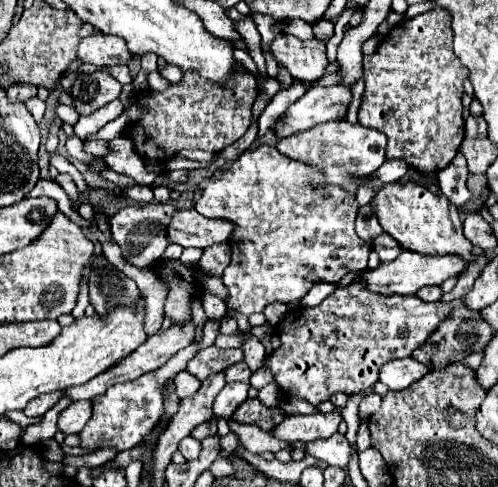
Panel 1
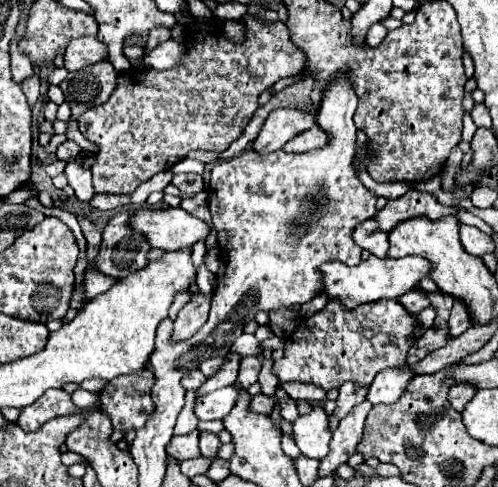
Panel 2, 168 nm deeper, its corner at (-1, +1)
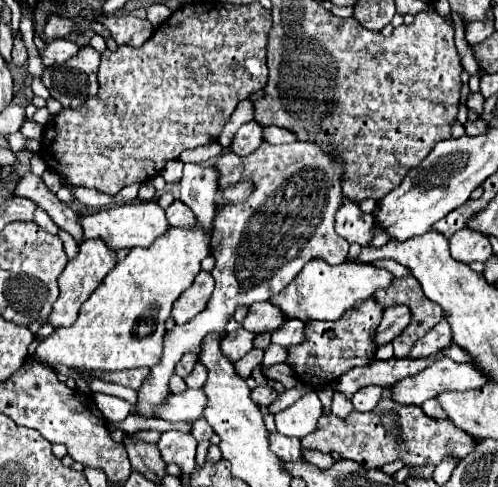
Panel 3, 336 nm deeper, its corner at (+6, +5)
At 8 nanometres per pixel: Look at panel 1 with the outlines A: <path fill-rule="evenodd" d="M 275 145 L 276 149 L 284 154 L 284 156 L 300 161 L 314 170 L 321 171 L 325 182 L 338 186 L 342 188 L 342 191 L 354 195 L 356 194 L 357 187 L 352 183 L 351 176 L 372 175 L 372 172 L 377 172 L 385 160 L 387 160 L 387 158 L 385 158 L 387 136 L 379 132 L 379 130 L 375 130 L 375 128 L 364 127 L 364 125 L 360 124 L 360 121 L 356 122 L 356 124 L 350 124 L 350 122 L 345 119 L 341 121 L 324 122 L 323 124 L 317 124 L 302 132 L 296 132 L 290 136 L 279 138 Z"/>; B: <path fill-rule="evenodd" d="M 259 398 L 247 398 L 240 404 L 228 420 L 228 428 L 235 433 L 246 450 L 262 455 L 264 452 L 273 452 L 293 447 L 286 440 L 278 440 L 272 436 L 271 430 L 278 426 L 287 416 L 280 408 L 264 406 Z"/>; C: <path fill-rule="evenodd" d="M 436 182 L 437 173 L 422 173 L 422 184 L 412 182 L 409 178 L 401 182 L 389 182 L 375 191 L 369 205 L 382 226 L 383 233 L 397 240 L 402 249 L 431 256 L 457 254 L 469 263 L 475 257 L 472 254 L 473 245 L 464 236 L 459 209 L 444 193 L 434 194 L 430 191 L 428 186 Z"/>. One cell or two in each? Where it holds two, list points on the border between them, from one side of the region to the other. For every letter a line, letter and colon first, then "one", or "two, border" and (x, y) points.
A: one
B: two, border (231, 419), (240, 423), (257, 425), (263, 430), (270, 432)
C: one

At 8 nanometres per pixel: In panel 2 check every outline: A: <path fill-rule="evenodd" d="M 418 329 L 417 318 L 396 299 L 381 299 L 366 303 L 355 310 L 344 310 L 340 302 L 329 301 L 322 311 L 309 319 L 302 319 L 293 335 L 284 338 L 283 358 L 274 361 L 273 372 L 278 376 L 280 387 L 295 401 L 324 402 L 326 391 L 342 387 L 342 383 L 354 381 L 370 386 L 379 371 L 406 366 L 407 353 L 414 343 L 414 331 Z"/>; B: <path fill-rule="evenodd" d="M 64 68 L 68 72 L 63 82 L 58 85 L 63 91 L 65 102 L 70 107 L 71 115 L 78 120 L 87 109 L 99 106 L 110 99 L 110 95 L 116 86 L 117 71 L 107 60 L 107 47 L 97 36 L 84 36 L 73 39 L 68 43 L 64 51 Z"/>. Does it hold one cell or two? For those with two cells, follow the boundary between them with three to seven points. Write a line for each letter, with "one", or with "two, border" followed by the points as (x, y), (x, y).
A: two, border (280, 383), (289, 380), (310, 382), (325, 391)
B: two, border (105, 60), (98, 60), (68, 72)

